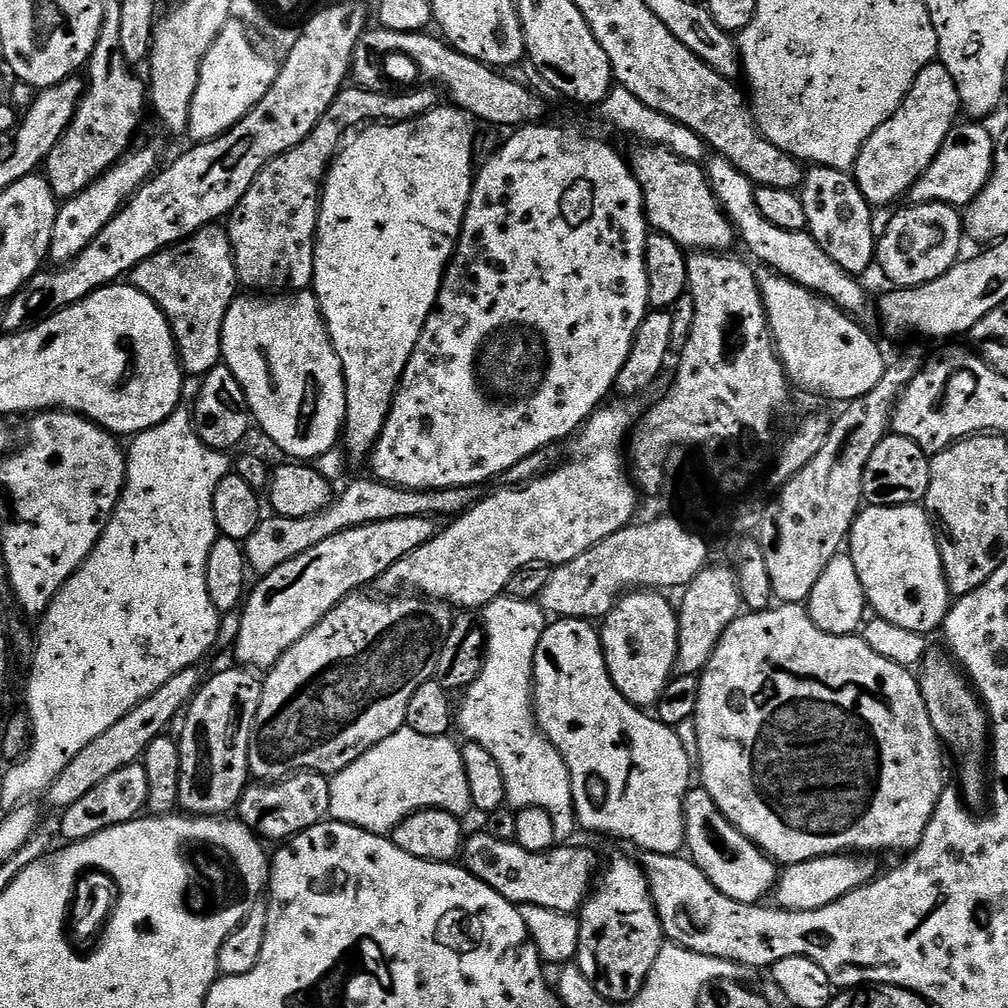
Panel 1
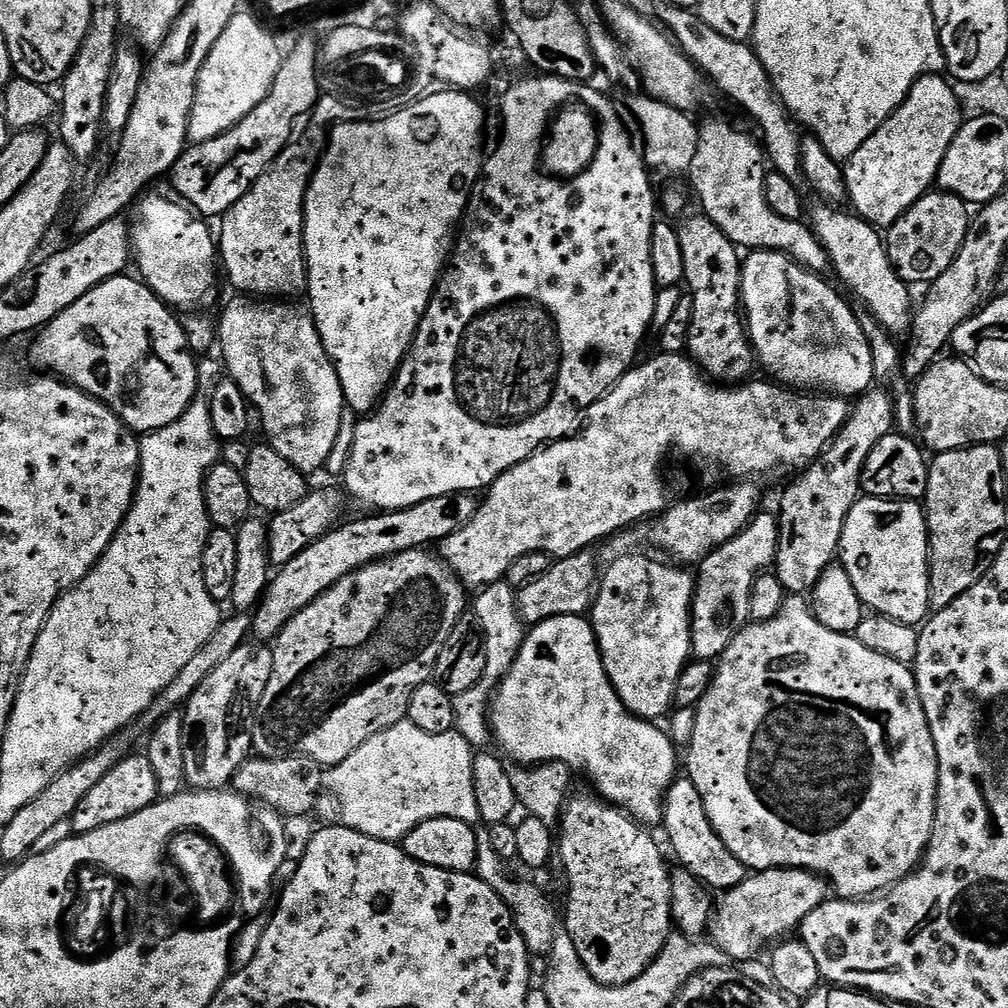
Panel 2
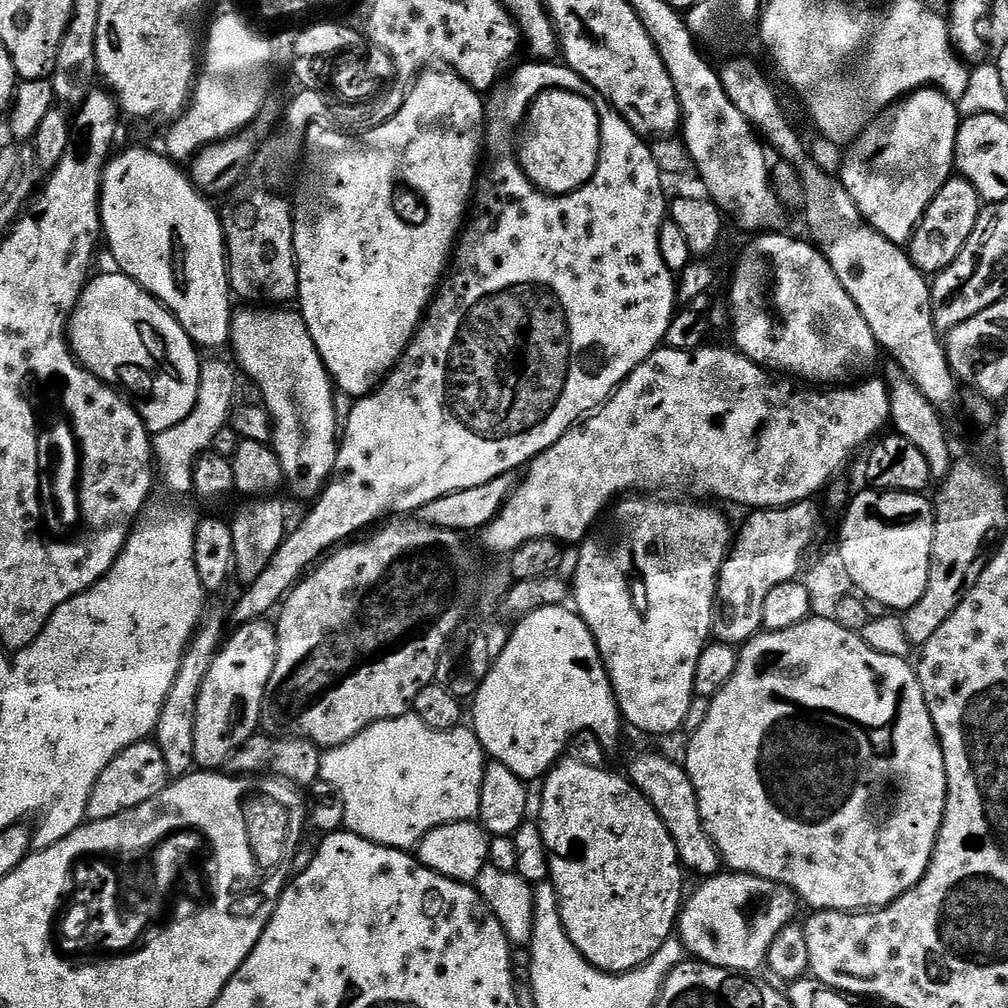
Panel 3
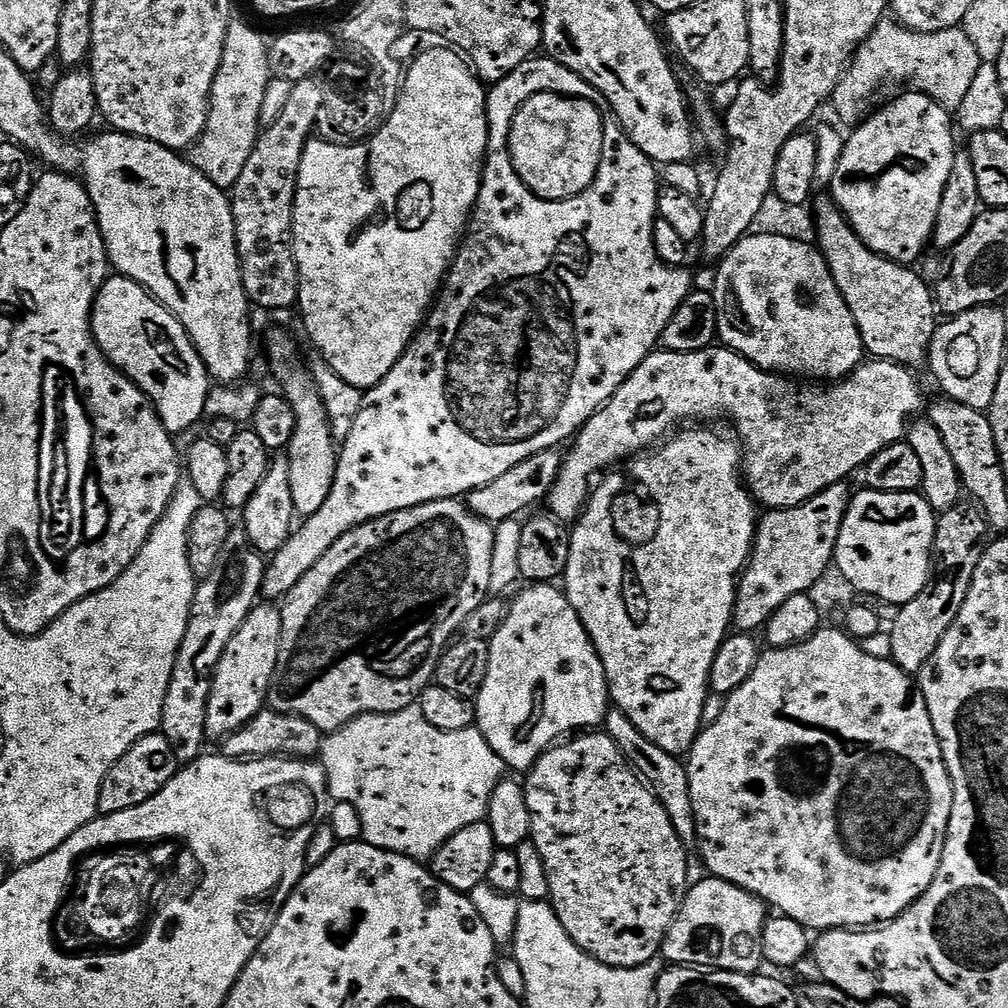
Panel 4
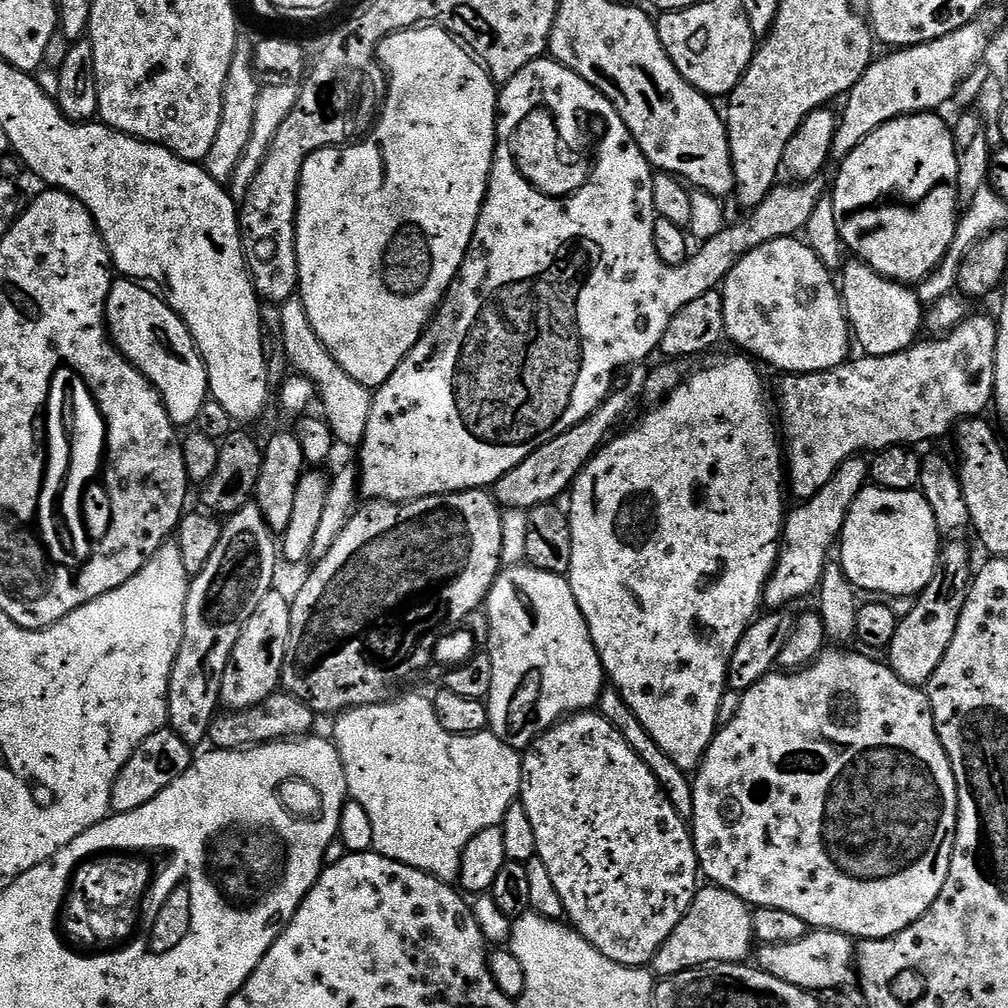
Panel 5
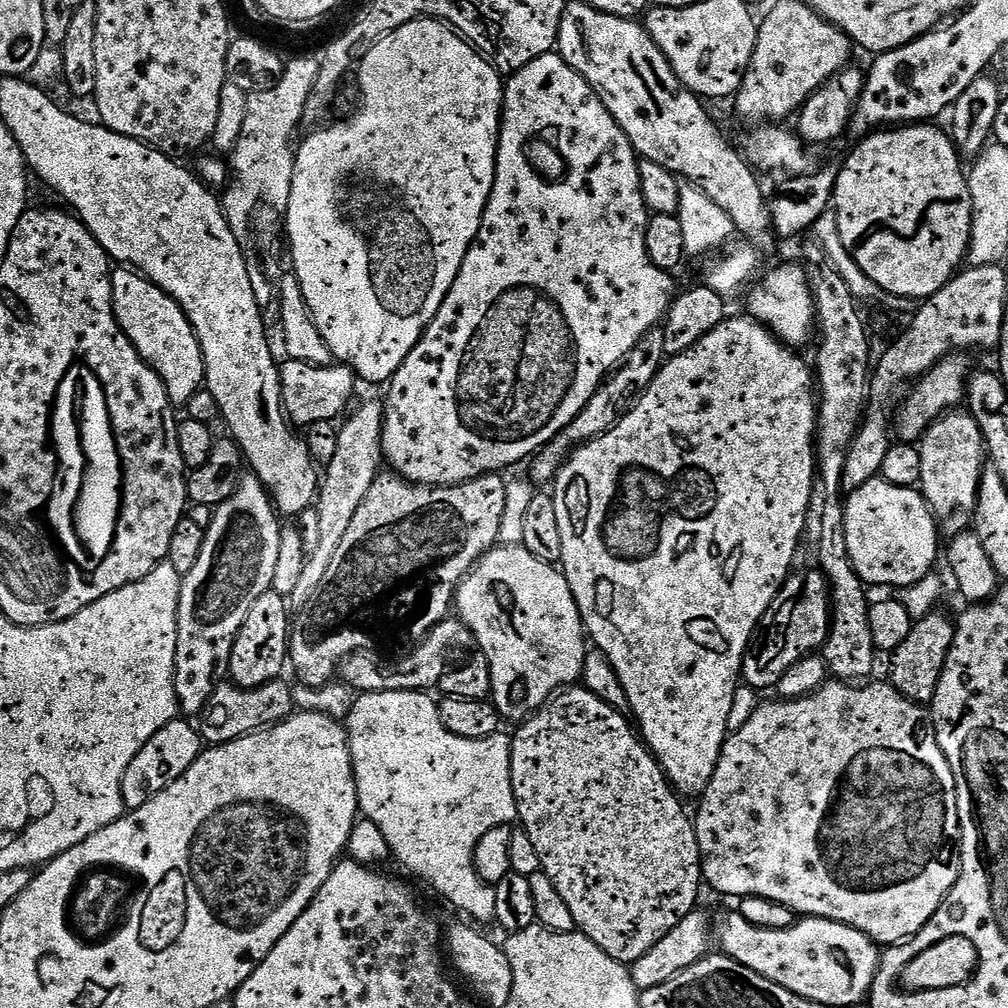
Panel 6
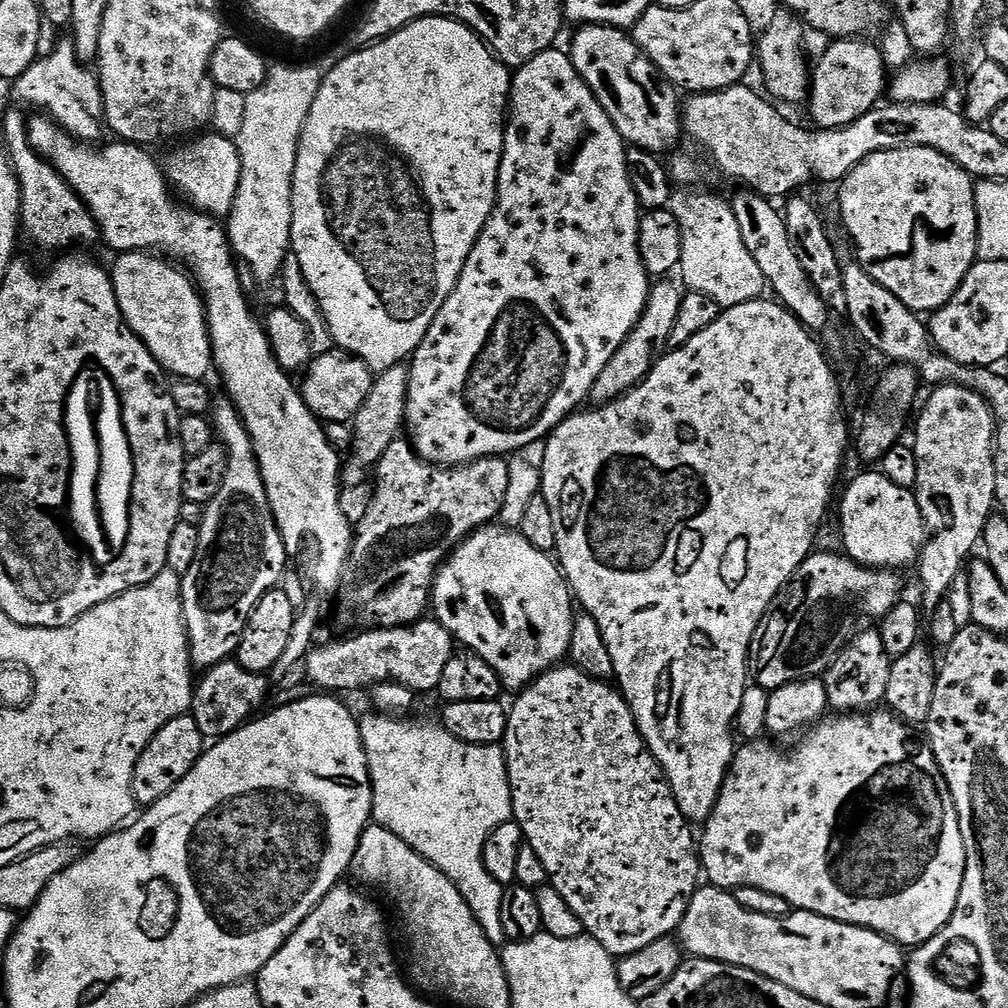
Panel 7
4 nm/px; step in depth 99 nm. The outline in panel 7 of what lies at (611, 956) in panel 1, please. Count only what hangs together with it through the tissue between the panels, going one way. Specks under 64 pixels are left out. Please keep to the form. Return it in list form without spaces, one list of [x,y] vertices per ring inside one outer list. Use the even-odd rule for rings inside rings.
[[[557,666],[550,668],[547,672],[537,676],[527,688],[523,689],[523,691],[517,695],[520,697],[518,697],[513,704],[510,704],[510,707],[508,708],[508,729],[504,735],[502,747],[504,749],[504,757],[508,760],[508,781],[512,787],[512,815],[516,823],[519,824],[521,830],[524,832],[524,839],[527,847],[533,848],[538,854],[538,858],[542,858],[542,866],[546,866],[546,874],[548,875],[551,887],[556,888],[558,894],[562,894],[562,898],[566,898],[566,906],[570,906],[570,910],[574,910],[574,914],[578,914],[578,918],[584,924],[585,933],[593,936],[597,942],[613,956],[613,958],[623,958],[630,954],[634,954],[638,950],[642,950],[646,946],[650,946],[650,942],[658,942],[659,940],[671,937],[673,933],[679,929],[682,918],[688,909],[688,901],[691,900],[692,895],[696,892],[696,889],[702,880],[702,861],[698,851],[698,840],[697,837],[696,840],[692,837],[693,825],[682,814],[679,802],[673,798],[672,787],[668,785],[668,780],[664,777],[664,771],[660,769],[660,763],[653,758],[651,750],[648,748],[647,744],[645,744],[644,739],[640,737],[640,728],[636,725],[636,719],[630,710],[627,700],[624,699],[623,695],[621,695],[611,683],[597,680],[594,676],[589,676],[583,668],[575,666],[567,666],[568,668],[564,667],[565,666]]]

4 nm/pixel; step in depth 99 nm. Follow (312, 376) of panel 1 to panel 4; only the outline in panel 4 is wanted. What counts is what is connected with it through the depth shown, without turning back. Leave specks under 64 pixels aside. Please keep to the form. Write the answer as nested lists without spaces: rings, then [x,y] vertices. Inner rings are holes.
[[[272,332],[268,336],[268,360],[272,363],[272,372],[280,383],[279,391],[293,408],[296,425],[292,440],[286,449],[296,515],[307,518],[322,510],[322,502],[330,498],[330,490],[336,477],[338,443],[331,434],[331,422],[328,421],[326,406],[319,396],[319,390],[312,379],[305,361],[300,361],[300,352],[296,344],[284,332]]]

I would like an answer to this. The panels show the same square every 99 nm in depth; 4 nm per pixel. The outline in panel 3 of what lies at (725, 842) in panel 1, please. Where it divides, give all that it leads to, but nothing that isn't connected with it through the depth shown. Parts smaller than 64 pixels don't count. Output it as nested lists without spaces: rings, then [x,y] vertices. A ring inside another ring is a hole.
[[[636,752],[628,760],[626,775],[635,787],[647,796],[654,806],[658,818],[670,830],[670,838],[674,838],[674,846],[680,855],[680,863],[689,873],[697,872],[700,878],[711,878],[721,871],[720,852],[711,838],[704,833],[704,823],[698,810],[696,791],[690,782],[688,772],[683,763],[671,760],[660,752]]]

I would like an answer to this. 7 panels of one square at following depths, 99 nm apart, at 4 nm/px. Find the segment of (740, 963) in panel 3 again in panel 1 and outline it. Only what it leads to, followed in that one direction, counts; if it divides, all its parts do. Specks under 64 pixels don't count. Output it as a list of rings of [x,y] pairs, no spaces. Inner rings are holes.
[[[837,854],[819,856],[806,862],[787,865],[779,873],[778,883],[774,889],[775,903],[790,912],[818,910],[838,902],[846,894],[858,890],[877,875],[876,864],[872,858],[860,854]]]

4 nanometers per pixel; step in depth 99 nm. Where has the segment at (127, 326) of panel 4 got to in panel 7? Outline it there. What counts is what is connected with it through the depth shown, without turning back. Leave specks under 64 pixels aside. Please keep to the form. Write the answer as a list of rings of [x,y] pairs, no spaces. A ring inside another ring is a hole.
[[[151,251],[122,252],[115,259],[116,265],[111,265],[110,268],[112,285],[124,321],[132,327],[133,334],[146,345],[165,373],[172,375],[173,372],[173,377],[186,380],[204,380],[208,368],[210,372],[213,367],[212,340],[208,336],[208,314],[204,306],[204,297],[200,295],[193,277],[183,267]]]

